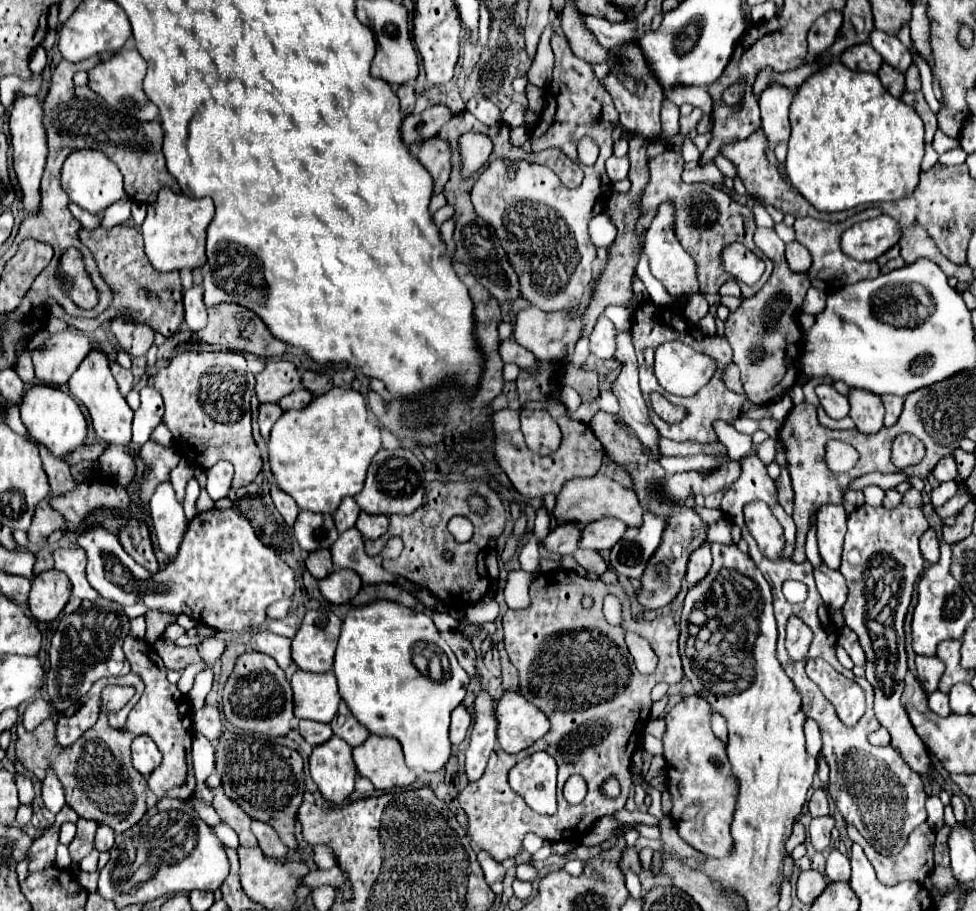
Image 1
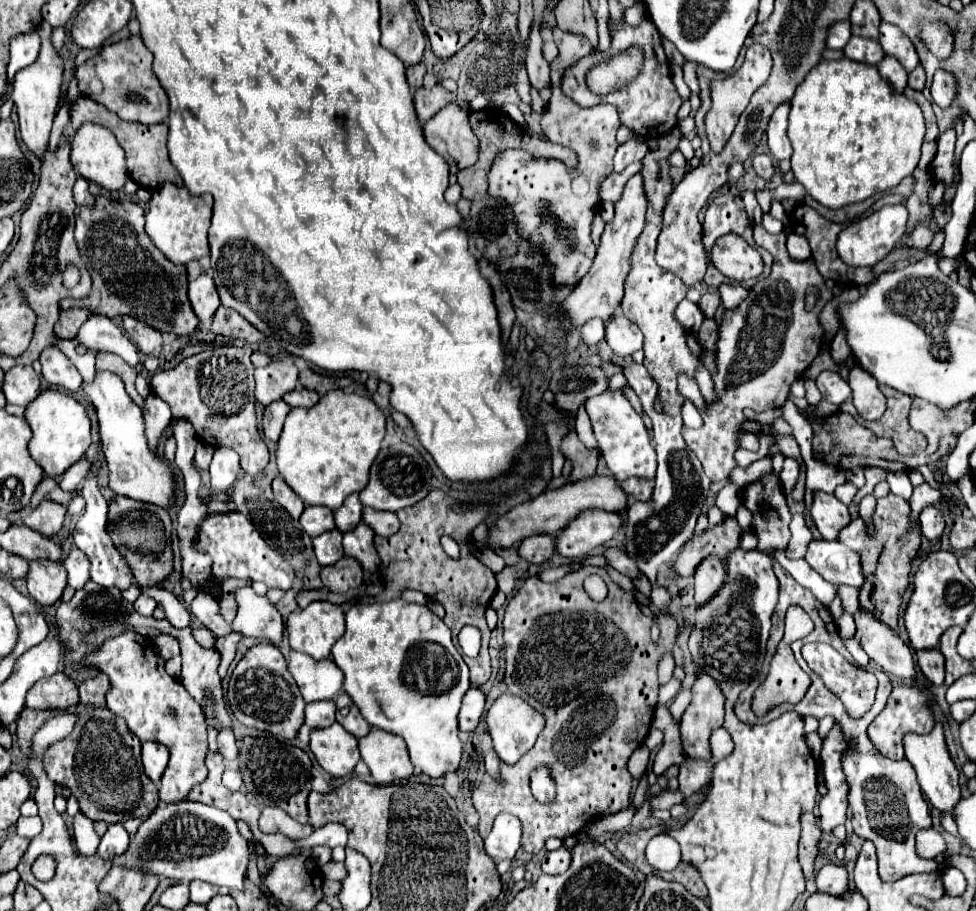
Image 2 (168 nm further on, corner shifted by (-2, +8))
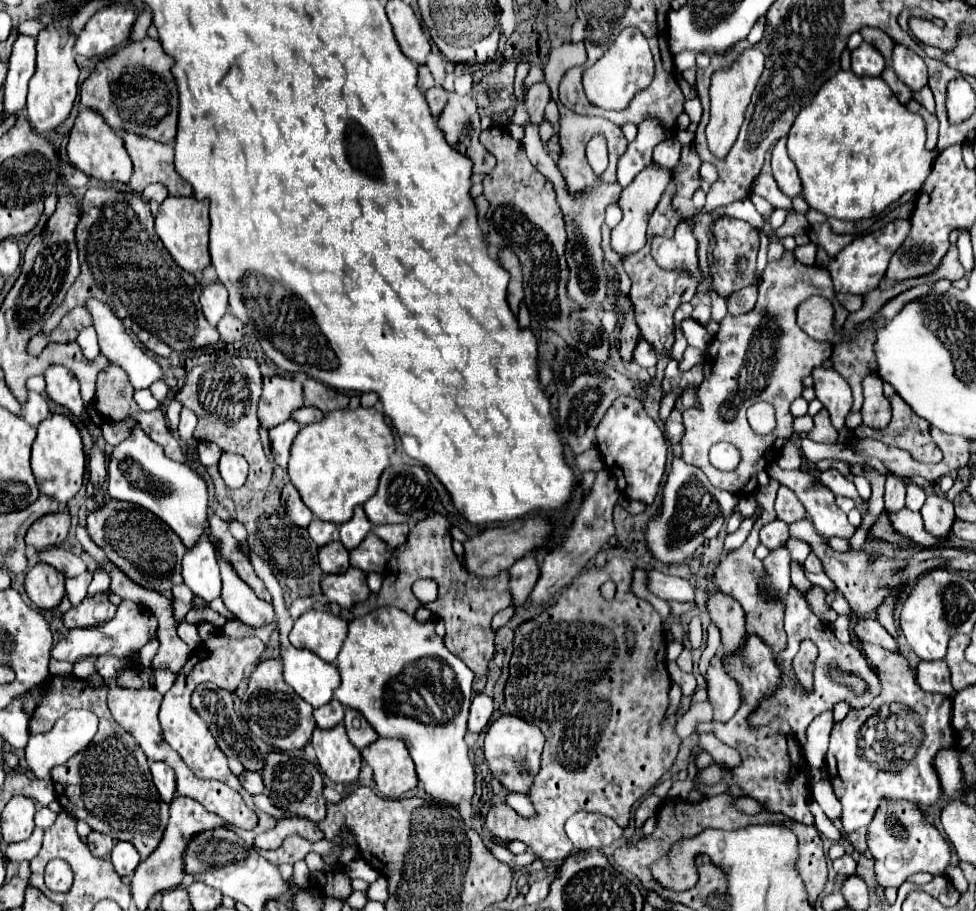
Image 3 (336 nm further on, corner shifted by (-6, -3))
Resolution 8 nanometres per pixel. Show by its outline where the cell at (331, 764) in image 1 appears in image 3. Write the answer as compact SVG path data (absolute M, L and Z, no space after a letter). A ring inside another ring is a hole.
M336 726L334 730L316 728L310 744L316 750L318 764L322 772L338 784L354 782L362 768L362 756L356 746L346 736L344 726Z

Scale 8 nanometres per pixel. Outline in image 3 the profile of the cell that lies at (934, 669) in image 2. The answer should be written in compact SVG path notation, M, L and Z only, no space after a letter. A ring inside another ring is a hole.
M934 660L934 662L920 662L916 668L916 680L922 690L926 692L940 692L952 696L952 684L950 684L950 674L948 674L948 664L944 660Z

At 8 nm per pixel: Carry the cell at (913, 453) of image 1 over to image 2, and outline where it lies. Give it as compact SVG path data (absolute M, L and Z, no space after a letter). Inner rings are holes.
M880 385L880 391L888 399L886 413L878 421L863 421L862 423L868 429L872 429L874 435L892 439L900 455L918 455L920 451L924 451L928 443L926 443L926 437L914 431L908 423L908 411L910 411L912 397L892 387L886 387L886 385Z

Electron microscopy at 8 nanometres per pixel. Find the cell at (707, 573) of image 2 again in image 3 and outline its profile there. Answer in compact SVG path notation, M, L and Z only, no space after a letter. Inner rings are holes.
M714 592L714 594L708 594L706 608L710 612L710 622L718 626L722 634L724 650L726 652L738 650L746 638L744 610L740 608L740 604L724 592Z

